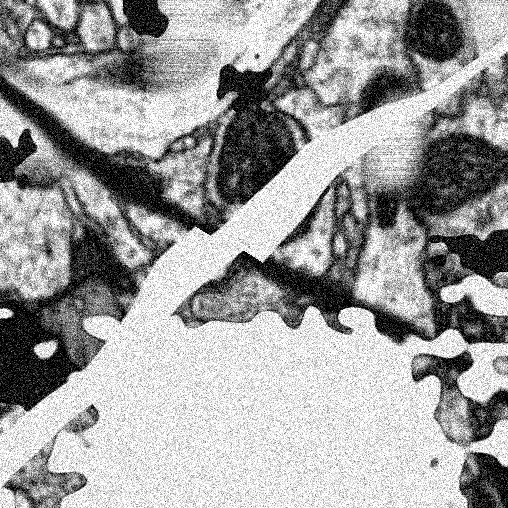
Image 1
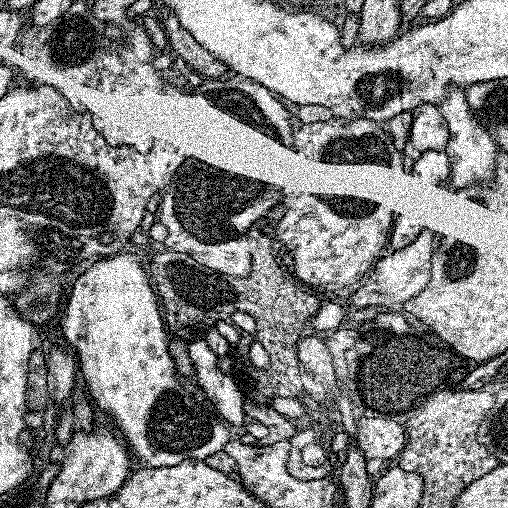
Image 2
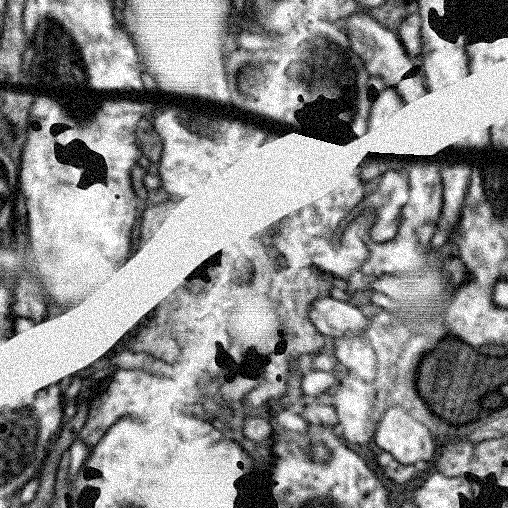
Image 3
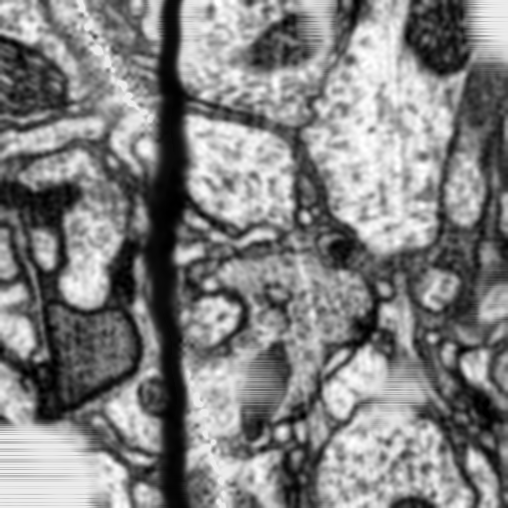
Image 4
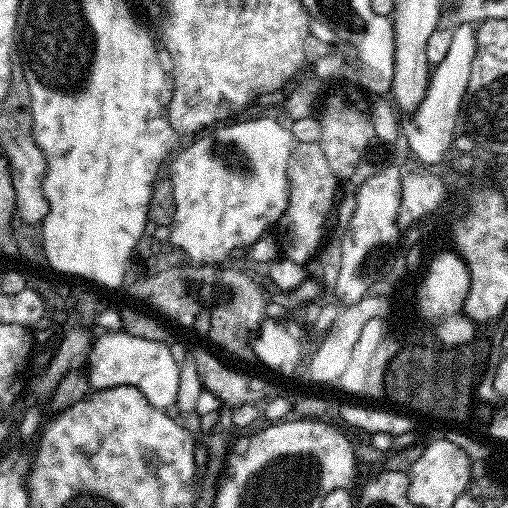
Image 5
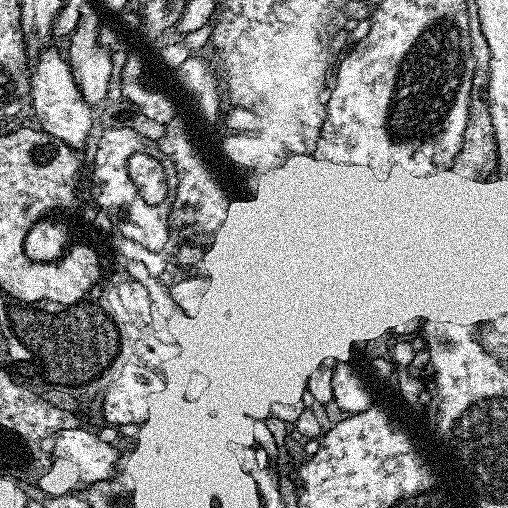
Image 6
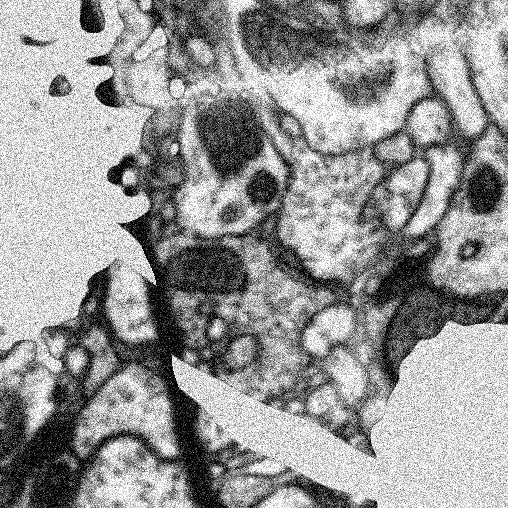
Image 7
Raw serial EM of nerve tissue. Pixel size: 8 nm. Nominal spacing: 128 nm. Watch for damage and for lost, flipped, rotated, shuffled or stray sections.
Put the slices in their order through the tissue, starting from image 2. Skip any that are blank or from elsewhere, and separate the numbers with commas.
2, 1, 7, 3, 6, 5, 4

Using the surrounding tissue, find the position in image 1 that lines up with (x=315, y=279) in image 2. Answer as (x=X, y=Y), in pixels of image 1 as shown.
(x=172, y=235)

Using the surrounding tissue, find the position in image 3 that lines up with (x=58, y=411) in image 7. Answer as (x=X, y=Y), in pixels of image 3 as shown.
(x=65, y=421)

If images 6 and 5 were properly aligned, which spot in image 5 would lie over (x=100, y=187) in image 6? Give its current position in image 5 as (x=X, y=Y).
(x=399, y=234)

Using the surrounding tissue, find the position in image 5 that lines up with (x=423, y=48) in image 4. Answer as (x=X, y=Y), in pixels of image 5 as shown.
(x=68, y=52)

